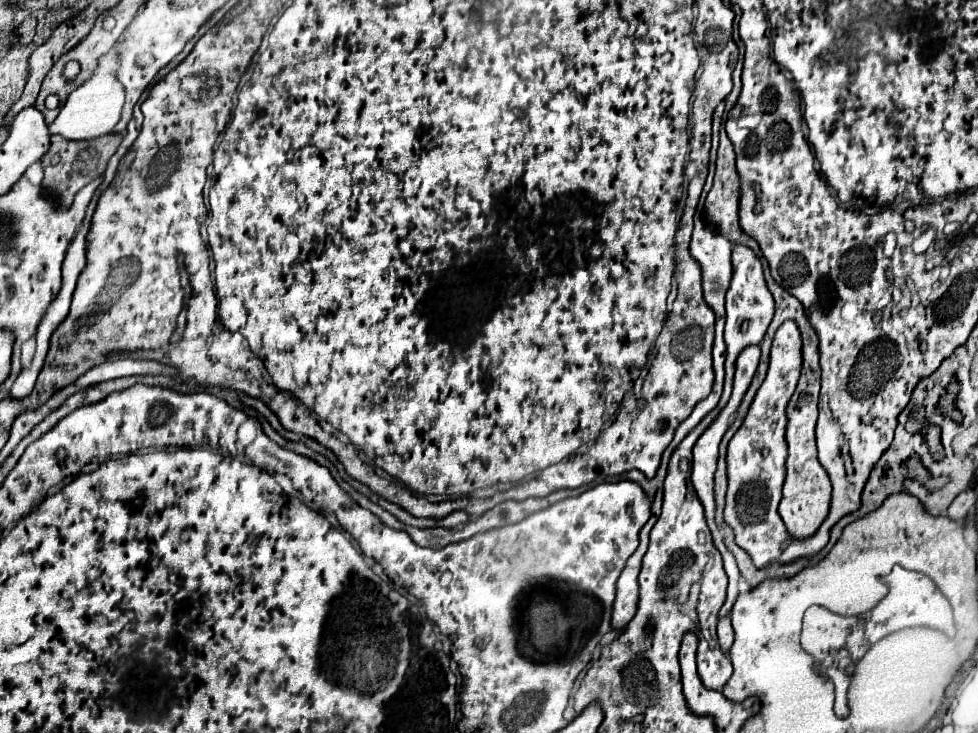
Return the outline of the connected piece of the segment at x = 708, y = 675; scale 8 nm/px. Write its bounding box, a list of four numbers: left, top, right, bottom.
[697,646,731,690]

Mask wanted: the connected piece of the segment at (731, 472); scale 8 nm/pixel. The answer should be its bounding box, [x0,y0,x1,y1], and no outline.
[723,320,801,544]

